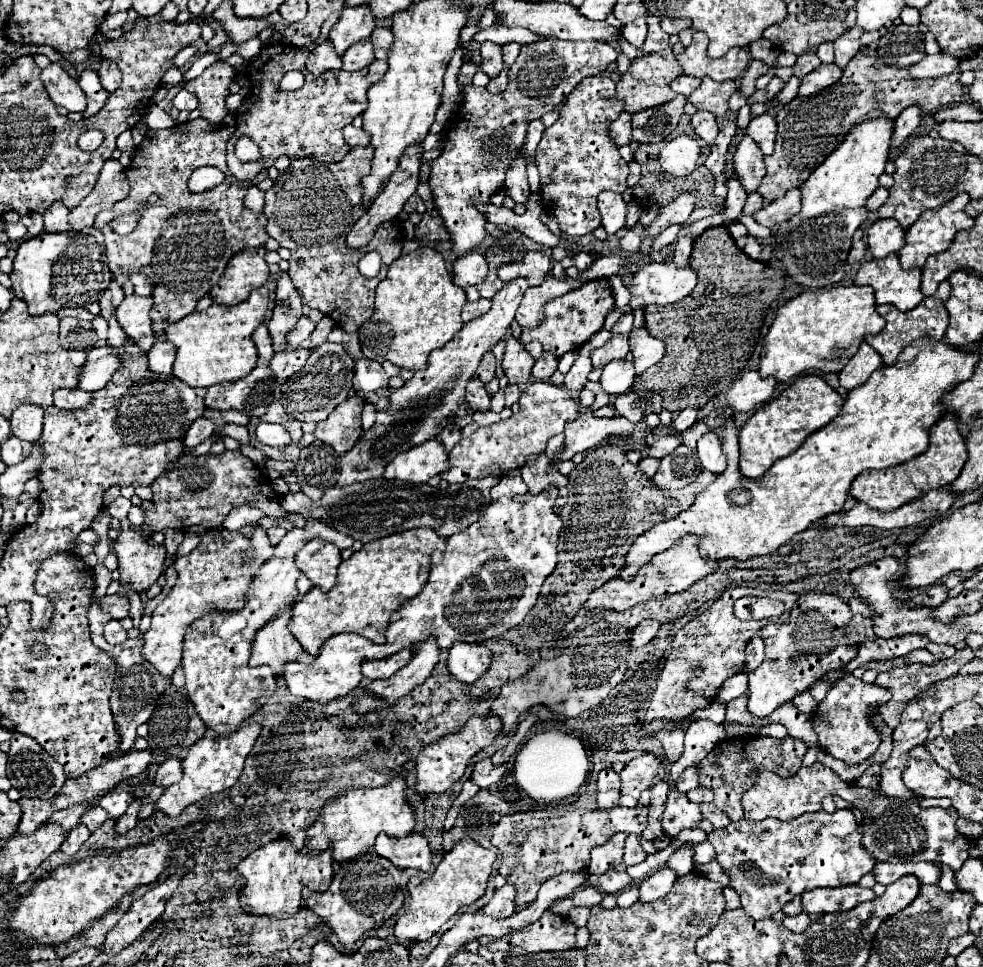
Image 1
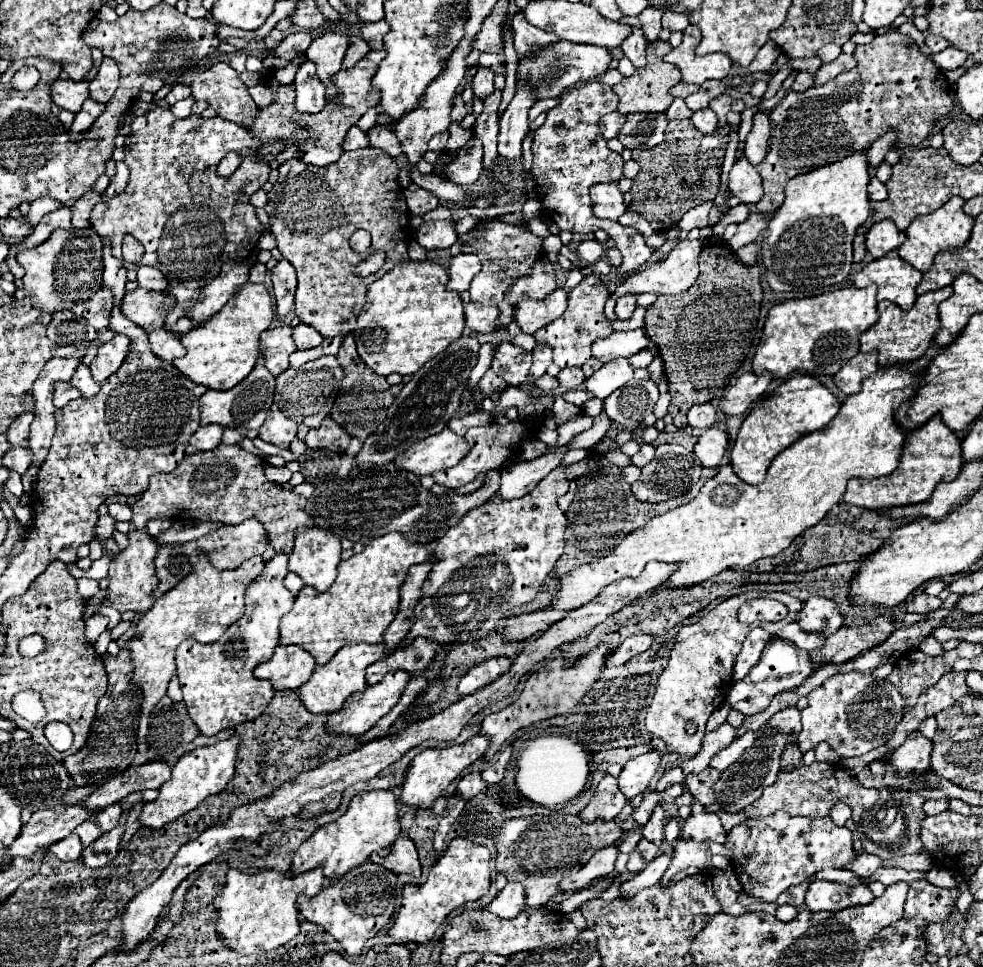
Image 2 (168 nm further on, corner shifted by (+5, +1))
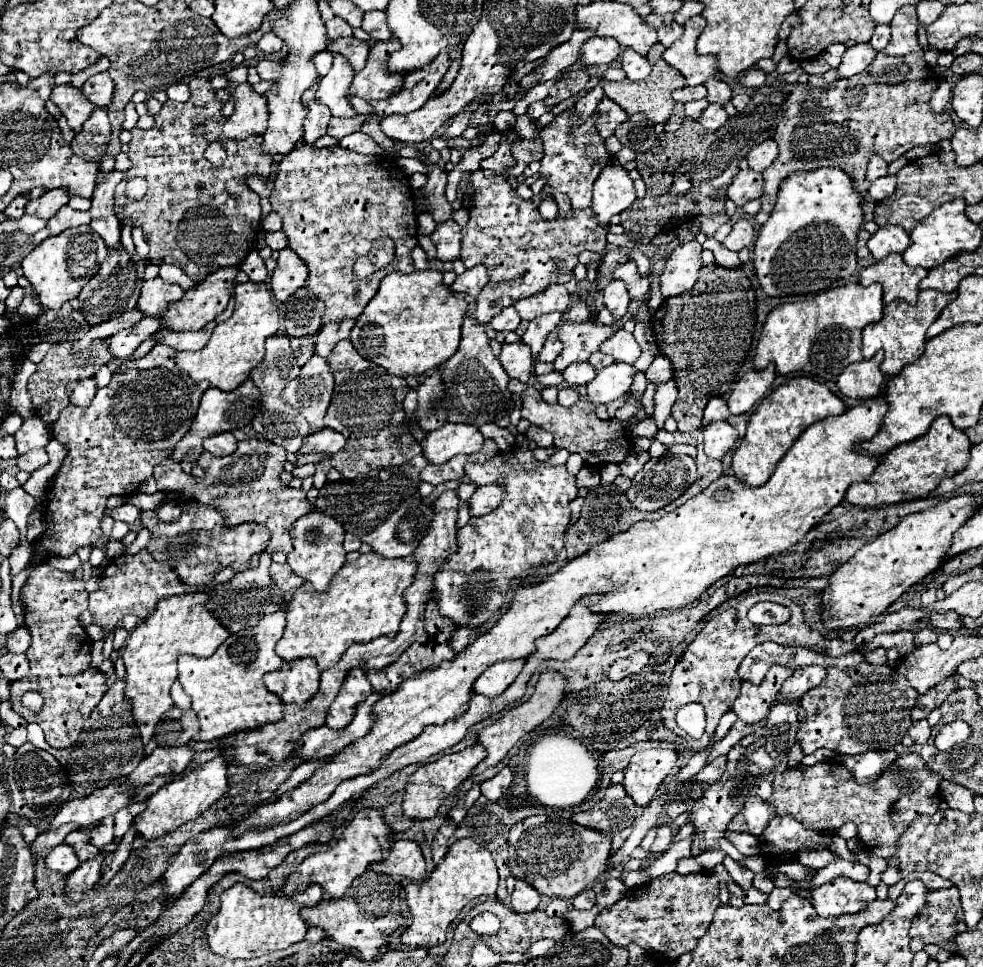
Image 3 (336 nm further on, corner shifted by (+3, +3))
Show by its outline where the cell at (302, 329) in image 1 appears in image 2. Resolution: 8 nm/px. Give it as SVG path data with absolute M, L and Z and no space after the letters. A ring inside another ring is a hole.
M289 325L267 329L265 333L261 333L259 353L265 357L265 367L271 371L273 377L289 369L289 355L295 351L291 333L293 329Z

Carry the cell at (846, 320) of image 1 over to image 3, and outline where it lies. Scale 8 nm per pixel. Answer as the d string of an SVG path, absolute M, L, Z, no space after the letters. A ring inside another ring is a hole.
M847 283L835 289L829 289L825 293L819 293L813 299L797 301L797 303L783 303L777 305L769 315L761 331L761 339L755 353L755 367L763 371L769 363L775 363L777 373L787 375L795 371L805 371L811 377L821 377L827 381L835 381L843 373L843 369L851 363L857 363L863 359L861 355L861 331L865 325L875 323L883 317L883 287L881 285L869 285L863 287L859 283Z

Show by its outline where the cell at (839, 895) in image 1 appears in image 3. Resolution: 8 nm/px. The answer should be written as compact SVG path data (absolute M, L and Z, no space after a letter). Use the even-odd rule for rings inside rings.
M845 877L833 879L811 893L811 903L817 915L821 917L859 913L865 905L869 905L875 899L875 887Z

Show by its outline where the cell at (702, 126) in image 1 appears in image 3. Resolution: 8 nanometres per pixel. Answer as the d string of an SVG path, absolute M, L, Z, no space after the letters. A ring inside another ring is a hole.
M717 103L709 105L709 107L705 109L705 113L701 113L701 117L699 117L699 123L701 123L705 129L709 129L709 131L717 131L721 125L725 125L725 121L727 121L727 113L725 113L725 109L723 109L721 105L717 105Z

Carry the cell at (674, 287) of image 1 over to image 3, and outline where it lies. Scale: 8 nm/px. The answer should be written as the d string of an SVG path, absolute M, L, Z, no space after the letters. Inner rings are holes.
M697 241L673 249L665 265L665 297L681 295L693 289L703 265L701 251L703 249Z

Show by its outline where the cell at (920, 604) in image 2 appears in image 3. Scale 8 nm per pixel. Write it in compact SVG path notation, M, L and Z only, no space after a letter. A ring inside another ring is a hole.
M931 613L929 617L929 625L935 629L959 629L961 627L961 619L957 613Z

